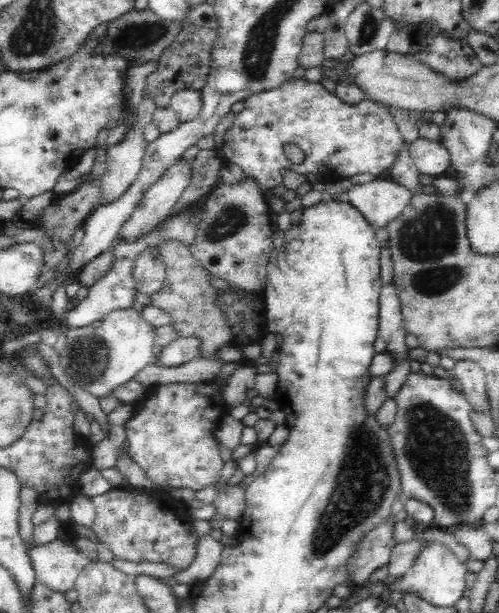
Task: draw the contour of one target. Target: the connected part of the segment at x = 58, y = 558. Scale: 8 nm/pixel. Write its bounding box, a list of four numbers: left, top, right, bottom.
[28,537,90,593]

